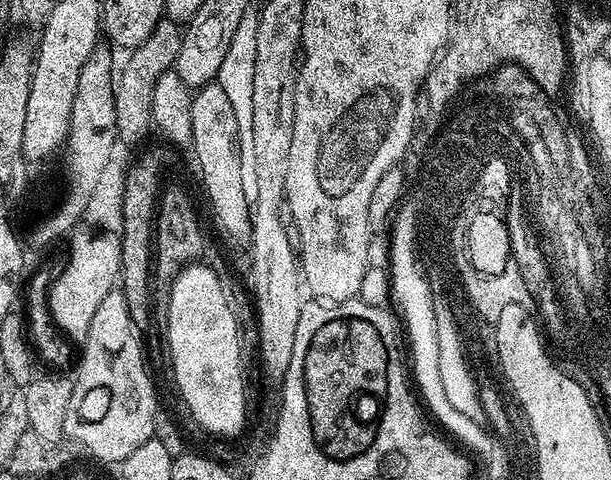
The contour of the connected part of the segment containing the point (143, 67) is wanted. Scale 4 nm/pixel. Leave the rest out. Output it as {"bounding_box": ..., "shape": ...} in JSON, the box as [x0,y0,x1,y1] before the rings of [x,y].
{"bounding_box":[114,17,184,144],"shape":[[[167,17],[160,19],[158,25],[154,25],[154,33],[142,41],[142,45],[131,48],[128,60],[124,68],[119,68],[114,79],[116,92],[114,93],[114,113],[116,114],[116,138],[121,144],[140,143],[147,133],[148,127],[153,126],[152,102],[154,101],[154,85],[158,83],[158,77],[162,77],[164,71],[175,68],[178,49],[182,49],[182,37],[184,36],[181,24]]]}

